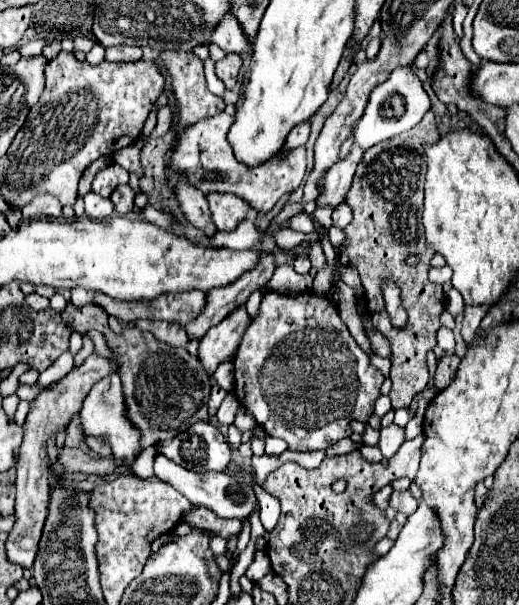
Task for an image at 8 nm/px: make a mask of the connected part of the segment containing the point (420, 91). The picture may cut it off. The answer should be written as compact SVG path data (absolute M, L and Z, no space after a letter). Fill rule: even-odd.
M411 67L395 69L383 85L377 85L373 89L367 105L387 105L389 107L387 129L383 131L383 141L415 127L431 107L429 97ZM393 95L399 95L403 99L405 109L403 109L403 115L399 115L399 117L395 117L395 111L391 107Z

